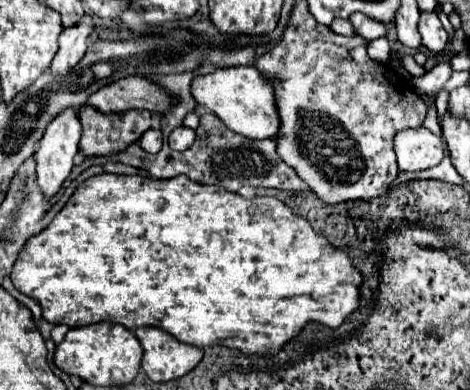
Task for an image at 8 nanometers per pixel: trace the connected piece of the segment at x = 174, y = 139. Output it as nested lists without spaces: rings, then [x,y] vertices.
[[[178,126],[178,128],[170,134],[168,144],[170,144],[170,148],[174,148],[174,150],[186,150],[186,148],[190,148],[190,144],[194,144],[194,140],[196,140],[196,132],[194,132],[192,128]]]

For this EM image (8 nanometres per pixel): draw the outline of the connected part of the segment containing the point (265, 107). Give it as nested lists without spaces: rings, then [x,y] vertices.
[[[254,66],[220,68],[210,74],[200,74],[192,80],[192,96],[200,106],[206,106],[212,114],[216,114],[232,132],[256,140],[274,138],[278,134],[280,118],[274,106],[274,88]]]

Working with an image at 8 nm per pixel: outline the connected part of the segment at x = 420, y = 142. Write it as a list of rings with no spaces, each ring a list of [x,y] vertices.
[[[408,128],[398,132],[394,140],[398,168],[406,172],[426,170],[436,166],[444,156],[444,142],[428,128]]]

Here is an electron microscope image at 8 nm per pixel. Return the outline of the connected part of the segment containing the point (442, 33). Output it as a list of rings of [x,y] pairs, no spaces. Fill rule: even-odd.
[[[420,12],[418,30],[422,36],[422,46],[434,54],[442,52],[448,44],[448,34],[436,12]]]

